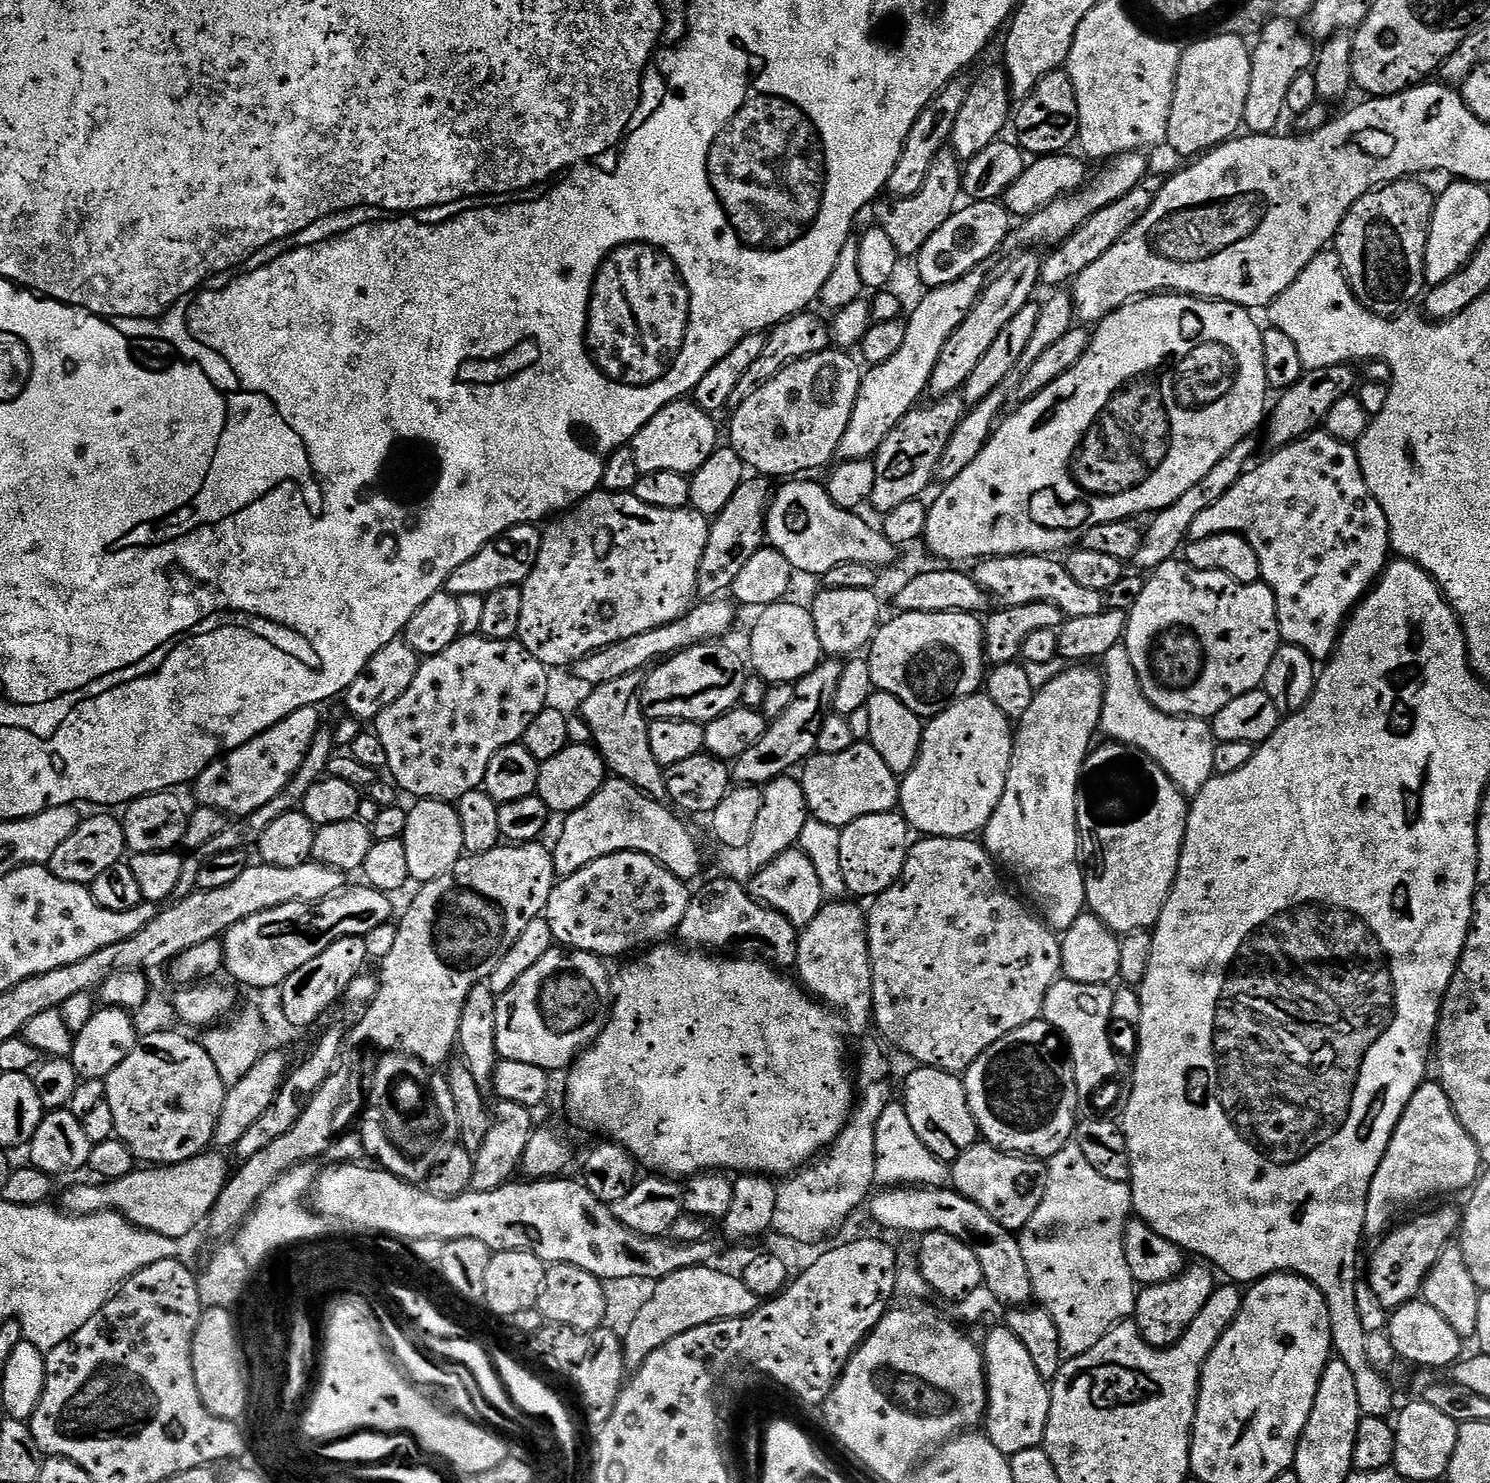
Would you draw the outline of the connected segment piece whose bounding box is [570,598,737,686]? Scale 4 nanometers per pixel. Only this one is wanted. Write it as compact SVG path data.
M713 598L701 601L693 605L682 618L676 619L666 626L656 627L644 634L634 634L634 638L622 638L622 642L614 642L610 646L591 652L590 655L584 656L571 665L570 672L582 682L590 683L593 686L605 684L614 682L614 678L626 678L626 674L643 673L657 661L676 655L682 649L723 639L736 620L737 610L731 601L725 600L724 598Z

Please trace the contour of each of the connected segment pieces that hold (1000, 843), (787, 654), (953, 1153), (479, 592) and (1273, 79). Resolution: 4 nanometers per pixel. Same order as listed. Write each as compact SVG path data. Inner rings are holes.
M1068 666L1049 684L1039 685L1030 702L1030 710L1020 717L1014 732L1012 761L1006 774L1002 798L982 833L982 843L989 856L1005 873L1013 872L1016 880L1037 900L1044 904L1043 919L1049 928L1062 934L1086 908L1084 870L1078 863L1080 831L1076 829L1076 791L1080 785L1080 771L1084 759L1093 747L1092 735L1097 735L1104 701L1104 677L1092 666Z
M779 602L765 607L756 625L752 628L752 637L748 640L750 664L756 667L755 674L768 686L774 684L795 685L810 670L820 665L822 653L818 642L818 630L814 626L811 607L800 604Z
M913 1067L913 1072L903 1077L902 1103L918 1138L945 1162L955 1162L978 1140L974 1114L970 1114L970 1102L966 1098L963 1079L955 1072L943 1072L940 1068Z
M519 524L502 535L496 536L474 558L462 562L458 570L454 570L448 579L446 590L454 597L477 596L483 598L494 590L502 590L506 586L523 585L525 578L531 574L536 565L542 532L536 524Z
M1300 30L1293 31L1290 42L1274 44L1274 48L1270 50L1264 50L1266 40L1259 35L1251 49L1250 88L1246 96L1243 125L1253 135L1269 135L1277 129L1275 127L1278 124L1278 118L1285 111L1284 102L1290 84L1298 75L1313 67L1313 41L1303 31L1301 32Z

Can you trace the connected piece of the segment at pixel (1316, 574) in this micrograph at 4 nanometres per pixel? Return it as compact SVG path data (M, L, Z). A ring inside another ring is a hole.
M1326 430L1309 432L1300 440L1295 440L1292 444L1285 444L1277 447L1276 452L1269 460L1261 462L1257 468L1249 467L1244 472L1240 480L1224 496L1218 498L1213 505L1206 510L1202 510L1190 524L1187 535L1188 540L1201 540L1214 534L1226 534L1227 532L1239 532L1254 546L1254 554L1258 554L1258 566L1260 567L1260 580L1270 586L1274 594L1276 603L1276 613L1278 614L1278 630L1280 639L1284 644L1293 644L1317 662L1324 662L1336 651L1336 643L1340 641L1340 632L1344 629L1344 622L1352 614L1352 609L1368 595L1368 589L1379 580L1385 568L1390 563L1390 545L1388 543L1388 523L1384 506L1376 501L1376 496L1370 494L1368 489L1368 477L1360 469L1360 460L1356 456L1356 449L1351 444L1343 444L1338 438L1334 438Z

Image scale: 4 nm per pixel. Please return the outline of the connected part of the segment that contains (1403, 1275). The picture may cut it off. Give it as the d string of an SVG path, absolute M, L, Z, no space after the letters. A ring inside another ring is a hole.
M1440 1208L1437 1212L1428 1212L1425 1216L1416 1216L1409 1224L1397 1223L1395 1227L1384 1233L1380 1244L1372 1252L1372 1257L1367 1257L1366 1268L1368 1264L1368 1288L1372 1291L1372 1296L1387 1310L1395 1310L1403 1304L1410 1303L1421 1295L1424 1279L1430 1274L1434 1262L1442 1254L1442 1250L1457 1235L1458 1229L1462 1223L1462 1216L1459 1211L1455 1212L1452 1208Z

